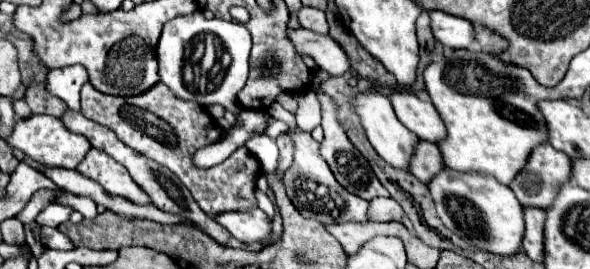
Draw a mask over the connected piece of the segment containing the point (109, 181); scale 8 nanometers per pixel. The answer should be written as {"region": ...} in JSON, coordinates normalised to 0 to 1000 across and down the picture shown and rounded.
{"region":[[[156,546],[146,569],[142,599],[136,599],[136,621],[129,621],[129,636],[142,658],[156,658],[156,673],[166,673],[190,725],[214,732],[234,762],[254,755],[251,725],[224,673],[217,636],[169,554]]]}

